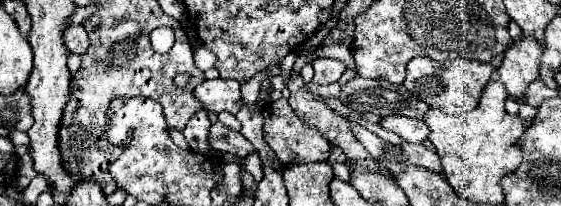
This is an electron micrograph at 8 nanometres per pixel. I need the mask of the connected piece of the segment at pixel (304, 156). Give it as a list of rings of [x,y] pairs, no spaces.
[[[280,98],[276,102],[270,102],[264,108],[264,138],[266,144],[276,152],[278,160],[282,166],[292,166],[292,164],[308,164],[308,162],[318,162],[326,160],[330,156],[330,142],[316,130],[310,128],[302,122],[302,118],[296,116],[296,112],[290,108],[286,98]]]

